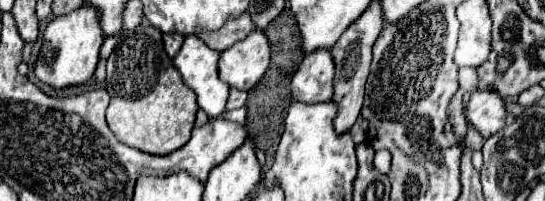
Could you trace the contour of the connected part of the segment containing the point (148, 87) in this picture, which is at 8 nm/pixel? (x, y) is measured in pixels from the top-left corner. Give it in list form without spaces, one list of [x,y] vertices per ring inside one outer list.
[[[150,24],[122,30],[106,64],[110,106],[106,122],[114,136],[136,150],[166,156],[188,142],[196,120],[196,94],[182,82],[180,72],[164,52],[162,32]]]

